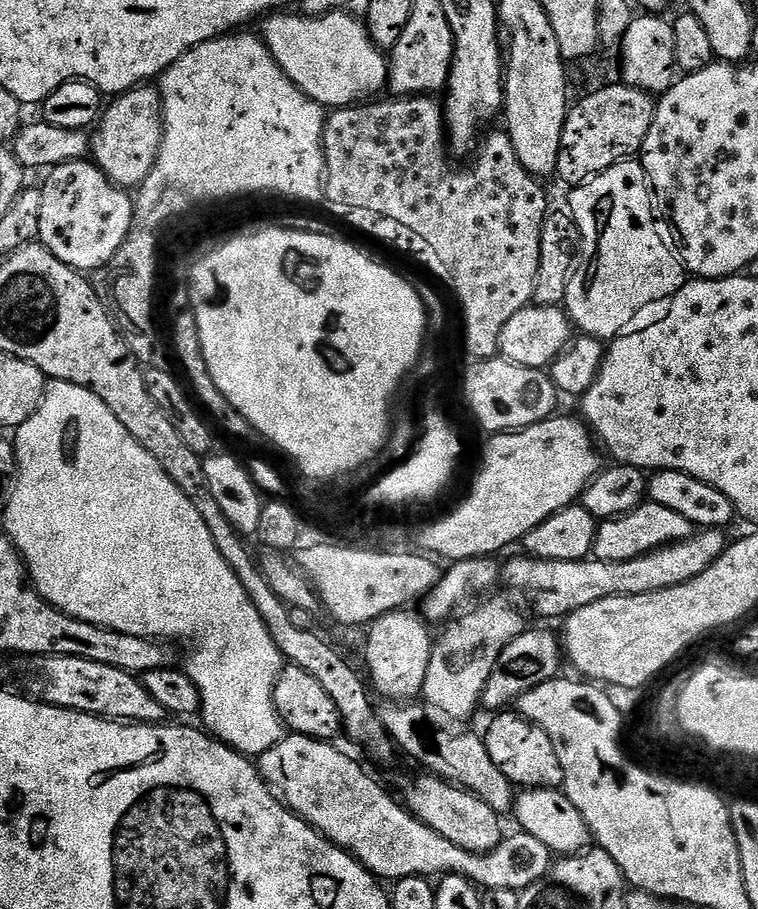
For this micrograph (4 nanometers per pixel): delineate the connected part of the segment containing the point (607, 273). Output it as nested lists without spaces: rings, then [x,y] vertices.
[[[639,159],[623,160],[610,170],[573,187],[571,192],[572,197],[569,198],[567,207],[576,220],[578,230],[582,230],[584,258],[582,270],[574,274],[566,290],[562,307],[568,313],[568,319],[583,335],[593,336],[596,340],[612,340],[632,326],[632,319],[643,308],[675,296],[678,289],[686,283],[686,269],[656,229],[656,216],[652,213],[654,193]]]

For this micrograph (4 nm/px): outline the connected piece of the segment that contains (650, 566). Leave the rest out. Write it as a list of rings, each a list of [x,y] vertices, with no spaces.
[[[704,530],[689,536],[687,540],[677,540],[674,544],[655,548],[653,552],[626,562],[602,561],[595,558],[554,562],[520,554],[517,560],[512,560],[505,566],[504,580],[513,588],[513,593],[525,592],[536,599],[538,615],[564,618],[569,612],[577,612],[582,606],[590,606],[602,598],[650,594],[698,578],[702,570],[709,568],[723,554],[726,547],[724,535],[720,530]]]

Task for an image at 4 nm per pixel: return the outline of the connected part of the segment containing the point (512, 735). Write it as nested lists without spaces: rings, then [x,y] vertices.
[[[504,710],[492,720],[488,732],[483,733],[486,750],[490,750],[490,758],[510,778],[510,782],[521,789],[554,788],[559,789],[564,783],[562,762],[558,762],[558,750],[554,750],[554,742],[537,724],[531,724],[526,717],[512,710]]]

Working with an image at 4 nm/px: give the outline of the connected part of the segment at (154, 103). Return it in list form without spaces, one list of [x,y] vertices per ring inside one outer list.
[[[159,87],[131,88],[129,92],[115,97],[103,109],[99,126],[96,136],[94,132],[90,140],[91,159],[113,184],[125,190],[139,189],[156,165],[159,147],[162,146],[164,103],[160,100]]]

